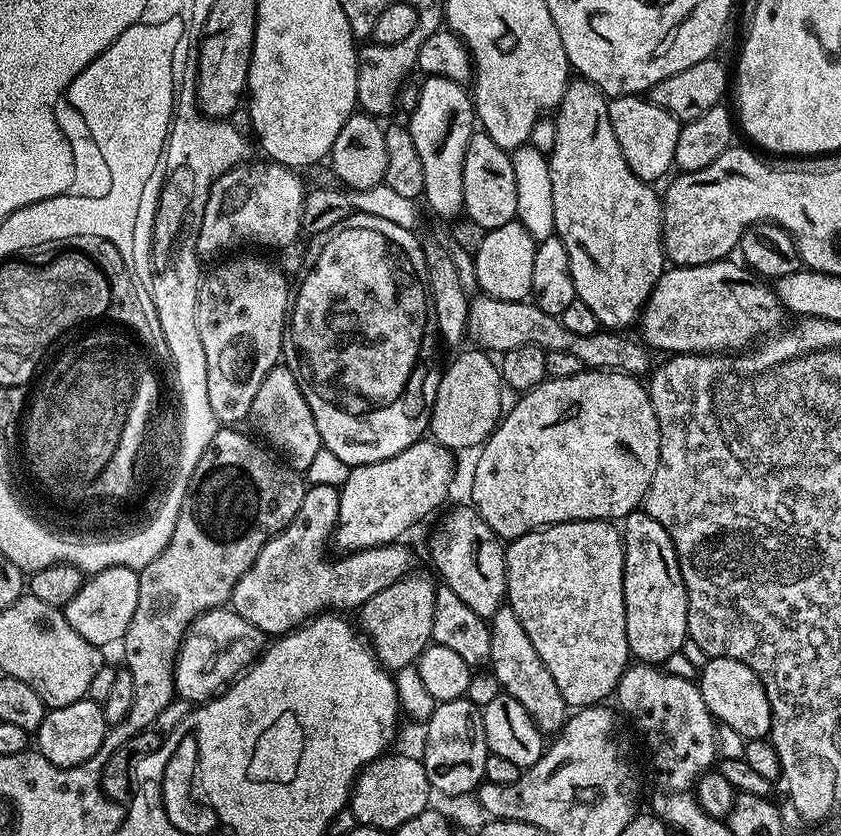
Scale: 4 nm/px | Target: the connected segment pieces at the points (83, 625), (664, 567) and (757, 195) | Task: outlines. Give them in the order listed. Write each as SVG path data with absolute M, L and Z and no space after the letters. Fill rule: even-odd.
M107 568L89 575L78 594L64 605L64 617L74 630L78 630L78 634L82 634L82 638L86 638L86 642L97 646L119 645L132 624L134 606L138 606L139 585L140 577L135 568Z
M643 510L631 512L629 516L624 517L622 521L622 539L624 541L624 605L626 606L626 638L628 639L628 651L637 661L653 666L663 665L663 660L668 660L680 647L683 646L684 640L689 639L688 634L688 588L684 585L684 579L680 573L680 563L674 550L674 542L654 518L650 518L648 513Z
M729 146L721 156L714 158L708 168L697 172L686 172L677 175L677 180L662 192L662 207L664 209L664 234L662 243L665 257L673 265L694 266L696 264L713 263L715 260L725 259L728 252L739 245L742 234L753 226L759 225L764 217L773 216L775 220L792 220L792 228L800 228L800 232L816 232L812 224L816 224L816 216L824 212L820 204L820 174L811 176L780 176L780 170L774 170L771 163L759 160L753 149ZM812 212L812 224L804 220Z

